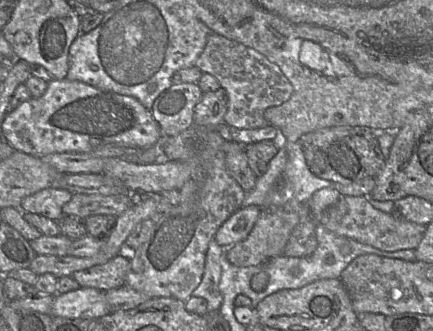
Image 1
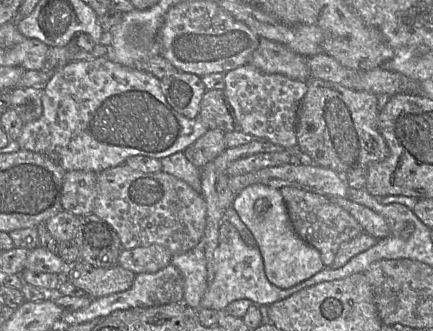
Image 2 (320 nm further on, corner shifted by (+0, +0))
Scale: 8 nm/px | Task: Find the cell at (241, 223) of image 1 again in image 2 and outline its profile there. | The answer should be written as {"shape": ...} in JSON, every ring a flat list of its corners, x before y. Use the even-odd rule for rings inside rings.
{"shape":[[263,184,250,185,234,197,231,208,252,233,263,259,266,278,274,286,280,289,291,288,326,268,321,260,319,251,303,241,294,231,280,189]]}

